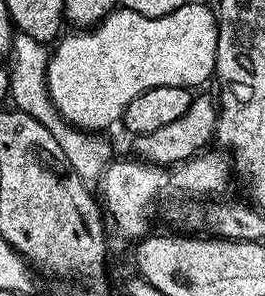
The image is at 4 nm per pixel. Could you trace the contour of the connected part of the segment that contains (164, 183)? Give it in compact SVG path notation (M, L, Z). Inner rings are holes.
M205 150L200 155L193 156L191 160L175 165L171 171L167 167L146 164L136 158L113 159L98 185L98 196L102 201L103 211L110 217L111 227L113 224L124 236L143 237L149 231L148 219L152 216L152 207L155 206L156 199L167 190L168 184L188 198L219 197L221 195L219 192L227 190L228 179L233 179L234 169L229 157L223 151L212 151ZM168 172L172 173L168 176Z

